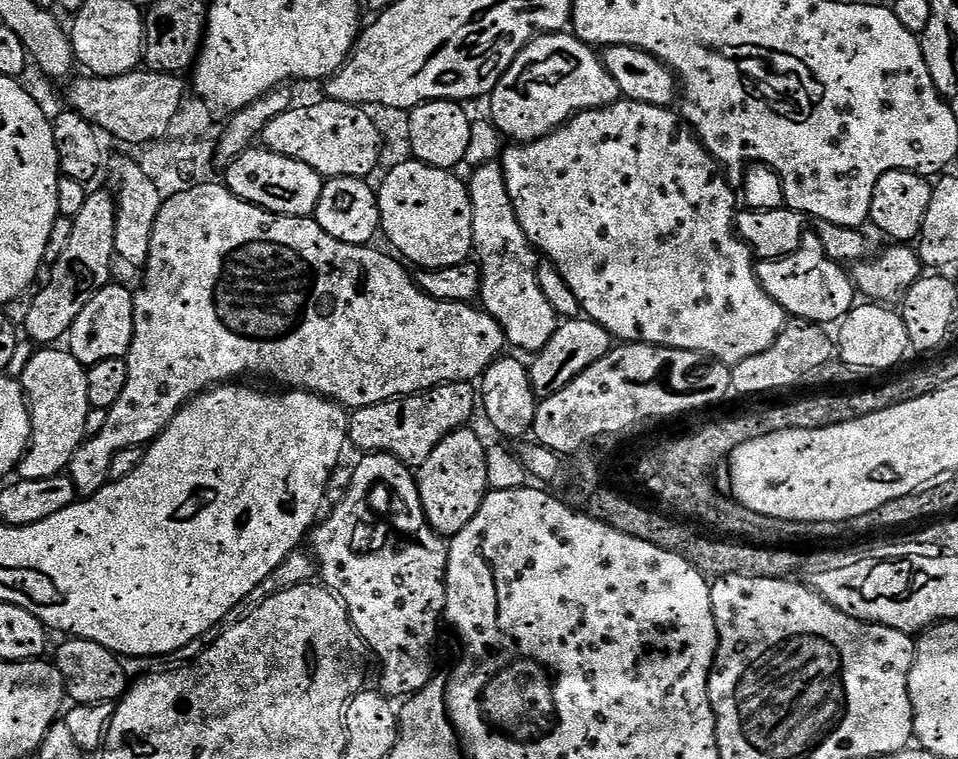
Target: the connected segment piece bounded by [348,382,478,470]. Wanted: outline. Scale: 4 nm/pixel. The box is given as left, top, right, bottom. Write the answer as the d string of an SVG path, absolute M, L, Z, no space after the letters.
M471 383L463 384L439 384L436 388L428 388L424 392L416 392L413 396L400 396L396 400L378 402L374 406L355 409L351 413L348 422L348 438L351 447L361 448L359 451L364 454L373 452L385 452L394 458L401 460L403 464L415 470L434 454L434 446L442 442L450 433L457 432L459 428L469 423L472 411L478 408L478 392Z

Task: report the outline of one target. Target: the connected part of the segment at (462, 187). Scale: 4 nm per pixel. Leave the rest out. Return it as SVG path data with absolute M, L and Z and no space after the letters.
M415 158L407 159L394 165L388 177L378 184L383 235L388 235L389 242L397 248L395 251L409 265L417 264L417 269L445 268L465 263L474 252L472 203L467 183L451 171L432 168Z

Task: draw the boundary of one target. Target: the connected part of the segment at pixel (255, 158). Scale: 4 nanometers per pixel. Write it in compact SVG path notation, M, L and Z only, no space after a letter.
M251 146L226 169L226 187L238 198L268 212L283 216L312 216L324 189L325 177L320 176L306 162L274 154L269 148Z

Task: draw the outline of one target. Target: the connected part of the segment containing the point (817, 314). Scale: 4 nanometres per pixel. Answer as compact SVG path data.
M812 234L805 235L800 247L788 256L777 260L760 260L756 264L756 277L762 290L766 290L766 294L778 302L778 306L782 306L785 314L797 320L808 320L811 324L835 325L858 303L856 285L852 283L849 269L831 260Z

